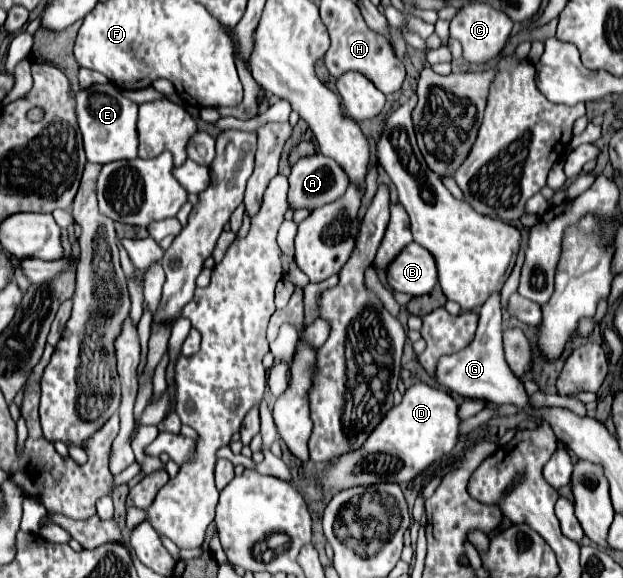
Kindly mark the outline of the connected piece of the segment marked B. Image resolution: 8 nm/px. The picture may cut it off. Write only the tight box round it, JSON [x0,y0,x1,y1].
[386,243,438,295]

